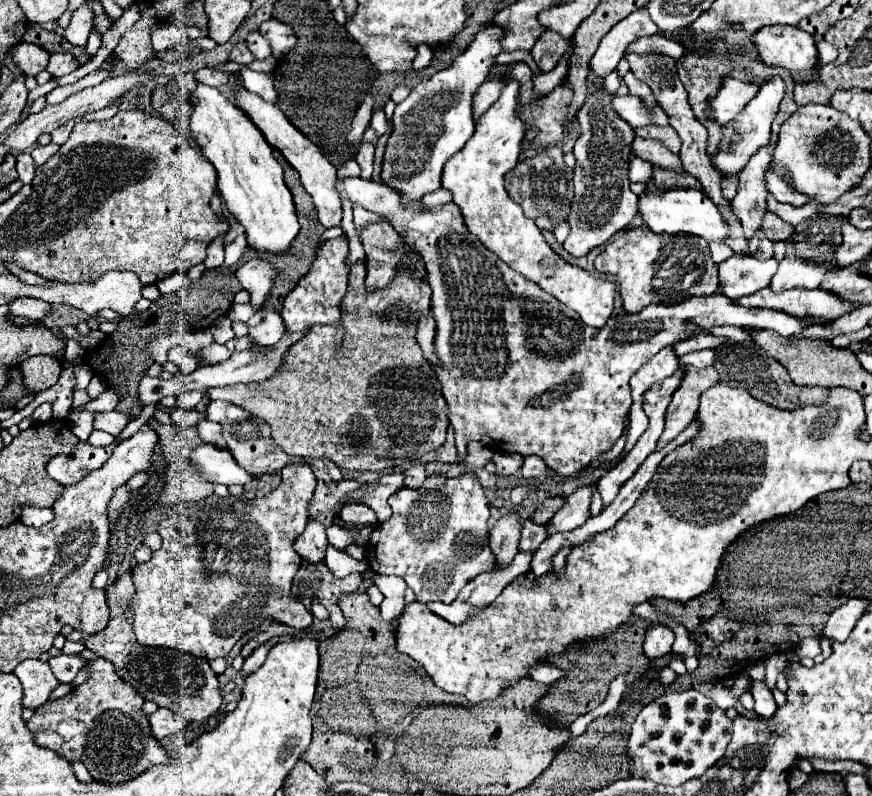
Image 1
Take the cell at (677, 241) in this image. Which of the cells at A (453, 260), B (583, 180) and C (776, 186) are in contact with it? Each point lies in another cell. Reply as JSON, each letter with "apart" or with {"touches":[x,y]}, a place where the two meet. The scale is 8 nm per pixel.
{"A":{"touches":[670,304]},"B":{"touches":[616,235]},"C":"apart"}

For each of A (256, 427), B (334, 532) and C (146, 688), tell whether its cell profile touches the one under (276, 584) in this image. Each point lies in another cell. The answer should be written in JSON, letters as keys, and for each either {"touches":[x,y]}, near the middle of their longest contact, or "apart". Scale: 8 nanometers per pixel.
{"A":{"touches":[291,463]},"B":"apart","C":{"touches":[154,645]}}

